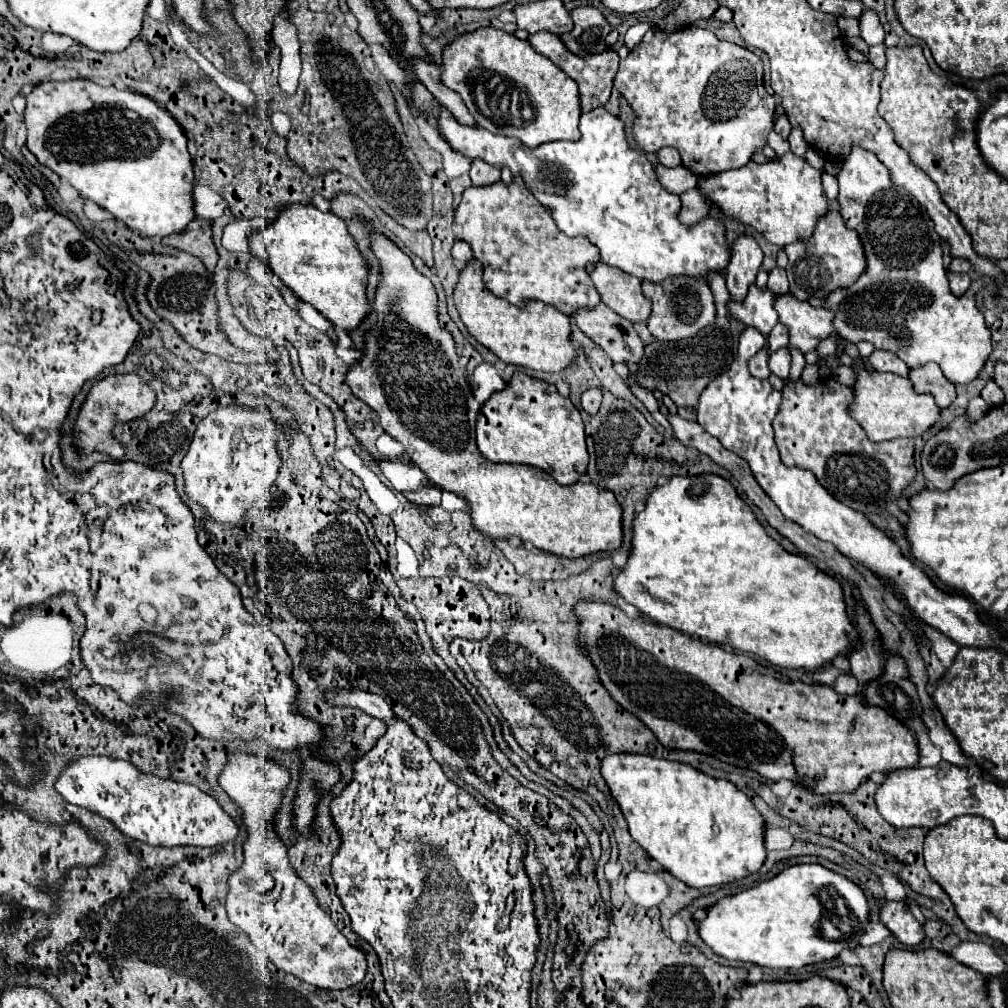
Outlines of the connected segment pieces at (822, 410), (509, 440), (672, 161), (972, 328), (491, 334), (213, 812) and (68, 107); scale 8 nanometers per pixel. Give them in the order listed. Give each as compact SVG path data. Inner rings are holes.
M801 378L785 382L781 396L781 408L773 420L773 430L783 464L811 470L833 498L857 512L899 518L901 508L897 500L917 474L913 438L871 442L865 430L849 416L853 388L833 378L815 384L803 384Z
M515 372L505 390L495 392L477 420L479 452L491 462L527 464L549 472L559 484L575 484L587 470L583 420L573 402L561 396L555 384Z
M661 148L659 152L657 152L657 156L659 156L659 162L661 164L665 164L667 168L671 166L679 166L681 164L681 156L679 156L679 152L675 150L675 148Z
M853 146L849 156L843 162L843 168L837 176L839 180L839 208L845 224L859 232L861 242L867 254L867 270L851 286L851 290L835 290L827 298L827 308L845 318L835 318L835 332L857 344L859 340L871 342L875 348L889 350L897 354L909 368L919 368L927 362L939 364L943 374L955 384L967 384L979 376L987 358L993 352L991 330L987 328L983 314L975 306L975 292L987 282L981 276L973 276L973 284L965 296L957 298L949 292L947 272L941 262L941 238L933 230L933 222L927 216L925 208L905 192L905 188L891 182L889 168L877 160L873 152Z
M471 260L469 266L459 274L455 286L455 308L461 316L461 322L469 334L499 356L505 364L523 366L539 372L561 372L577 358L577 348L571 344L571 324L569 316L551 308L543 302L529 302L525 308L517 308L499 296L493 296L481 280L483 268L477 260Z
M81 756L71 760L65 770L59 774L55 782L55 790L69 802L89 812L113 822L119 832L139 842L151 846L219 846L229 840L237 838L237 824L223 812L215 798L204 794L194 785L174 781L171 779L157 778L147 772L141 772L127 760L109 758L109 756Z
M81 78L67 82L41 82L27 96L25 124L27 148L37 156L37 160L61 178L67 178L83 198L97 202L129 228L147 236L163 238L173 232L183 232L195 218L195 172L187 150L187 138L173 116L151 98L135 94L133 90L99 86L93 80Z

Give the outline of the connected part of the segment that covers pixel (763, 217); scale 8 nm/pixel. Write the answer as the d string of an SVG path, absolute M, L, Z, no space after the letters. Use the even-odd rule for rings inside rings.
M793 152L765 164L749 162L741 168L699 180L699 190L711 198L725 216L753 226L767 242L777 246L805 242L807 236L815 232L821 216L829 212L829 200L821 184L821 170L809 166L805 158L799 158Z

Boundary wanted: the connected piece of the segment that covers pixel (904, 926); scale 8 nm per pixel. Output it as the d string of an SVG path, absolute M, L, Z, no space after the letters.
M887 902L881 910L881 922L893 932L899 942L907 946L919 946L925 938L923 924L911 914L907 902Z

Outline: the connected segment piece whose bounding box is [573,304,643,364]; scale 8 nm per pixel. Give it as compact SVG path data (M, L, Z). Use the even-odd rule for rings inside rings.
M597 304L593 310L579 310L573 316L579 328L595 344L599 344L613 362L635 362L643 356L643 342L637 336L633 322L617 316L609 306Z

